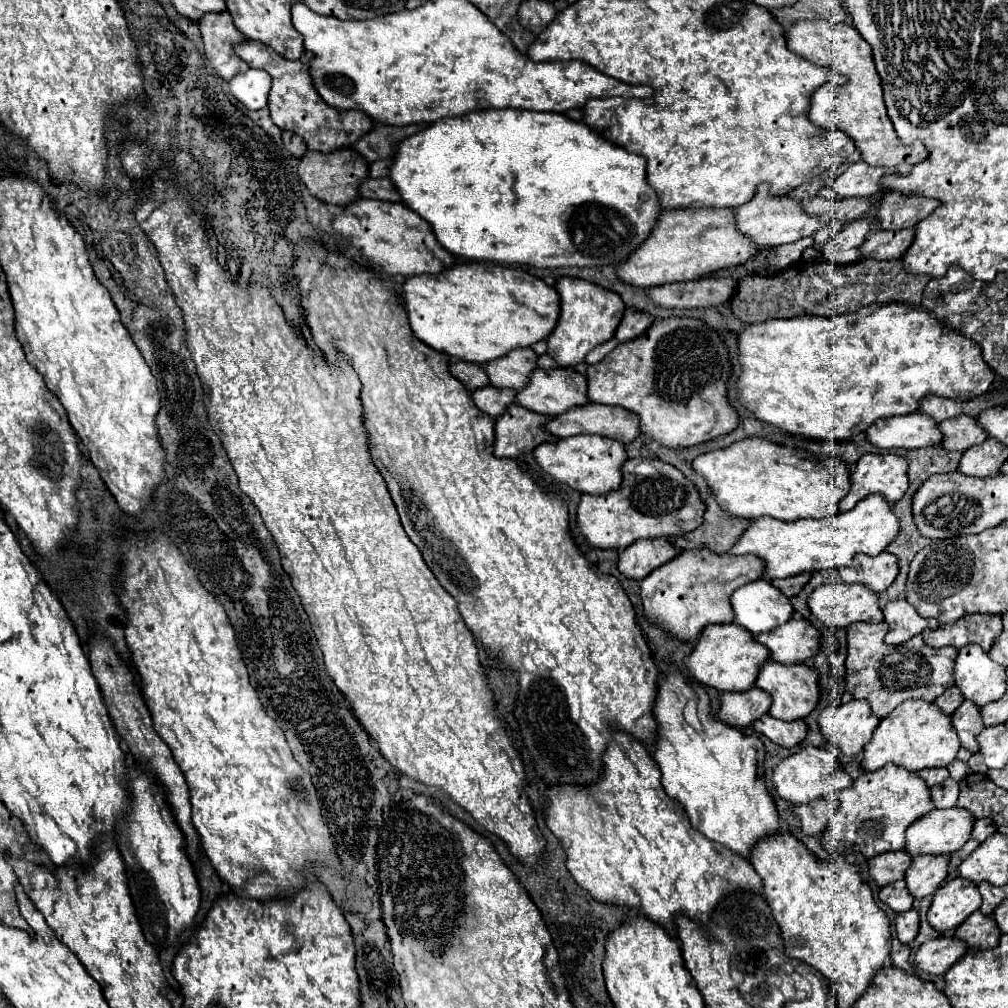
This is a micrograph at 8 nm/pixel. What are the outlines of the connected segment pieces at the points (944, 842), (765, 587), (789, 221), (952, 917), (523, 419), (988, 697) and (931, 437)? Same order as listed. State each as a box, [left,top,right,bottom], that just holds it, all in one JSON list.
[[906,806,974,856],[732,580,792,634],[734,184,826,250],[928,878,982,930],[494,404,554,458],[956,644,1006,706],[868,412,942,448]]

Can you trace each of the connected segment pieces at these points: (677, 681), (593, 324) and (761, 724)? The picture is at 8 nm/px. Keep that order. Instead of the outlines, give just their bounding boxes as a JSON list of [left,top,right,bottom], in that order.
[[652,664,780,856],[548,278,626,366],[754,714,808,748]]

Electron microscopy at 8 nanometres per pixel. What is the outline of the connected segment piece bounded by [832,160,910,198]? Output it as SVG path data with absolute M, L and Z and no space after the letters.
M858 160L858 162L850 164L844 170L844 174L840 174L832 182L832 188L842 198L848 198L848 196L872 196L872 194L884 190L882 176L892 174L892 172L906 174L908 170L910 170L908 164L900 164L900 166L894 166L894 168L874 168L874 166L868 166L866 162Z

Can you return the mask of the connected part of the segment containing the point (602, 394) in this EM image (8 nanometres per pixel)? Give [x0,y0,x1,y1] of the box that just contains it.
[588,318,740,448]

